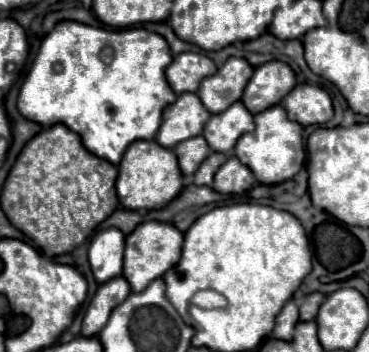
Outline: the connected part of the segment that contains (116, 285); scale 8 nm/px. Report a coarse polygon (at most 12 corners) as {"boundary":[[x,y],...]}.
{"boundary":[[123,276],[101,284],[81,334],[97,336],[113,308],[129,296]]}

